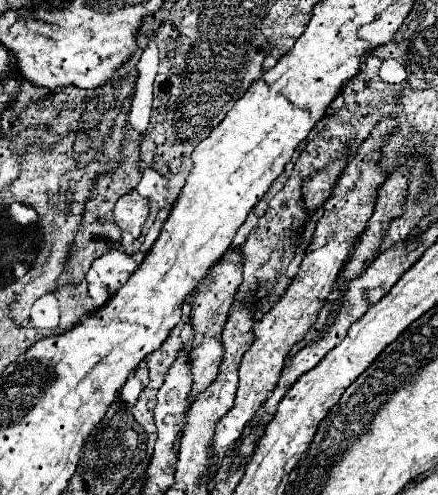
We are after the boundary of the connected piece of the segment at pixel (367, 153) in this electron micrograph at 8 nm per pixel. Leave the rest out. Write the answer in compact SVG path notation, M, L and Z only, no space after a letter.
M383 118L369 134L369 138L361 144L357 154L349 160L345 172L341 174L333 198L327 200L325 212L317 222L317 228L313 232L313 240L305 252L305 258L299 266L297 276L293 278L291 286L287 292L281 296L281 300L261 318L255 322L255 342L251 348L245 352L241 368L239 368L239 390L235 398L235 406L221 418L217 424L215 436L213 436L213 456L215 464L219 466L221 460L225 458L227 450L235 444L237 438L241 438L247 422L257 414L259 406L267 400L269 392L275 388L279 382L283 364L291 352L291 348L301 342L307 334L307 330L313 326L317 320L321 308L327 304L327 296L333 290L333 284L341 272L341 268L347 264L353 244L361 236L361 232L367 228L367 222L375 210L375 200L377 200L377 190L385 182L387 174L381 170L381 148L383 142L393 130L397 128L395 118Z

